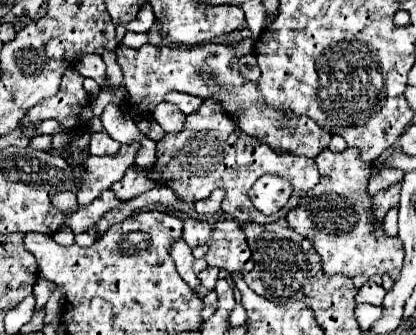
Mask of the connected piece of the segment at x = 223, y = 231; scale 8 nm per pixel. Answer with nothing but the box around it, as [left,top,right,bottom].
[204,220,254,272]

